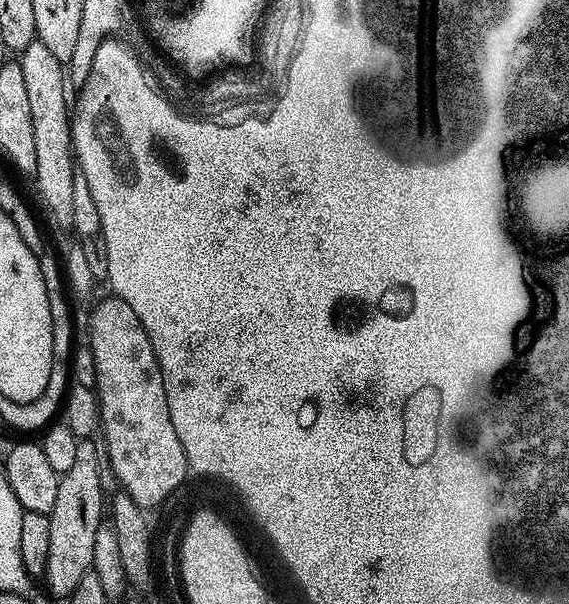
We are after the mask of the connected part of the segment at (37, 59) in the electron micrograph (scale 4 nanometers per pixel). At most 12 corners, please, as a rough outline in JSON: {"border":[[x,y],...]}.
{"border":[[36,38],[18,57],[33,118],[39,196],[73,222],[64,61]]}

